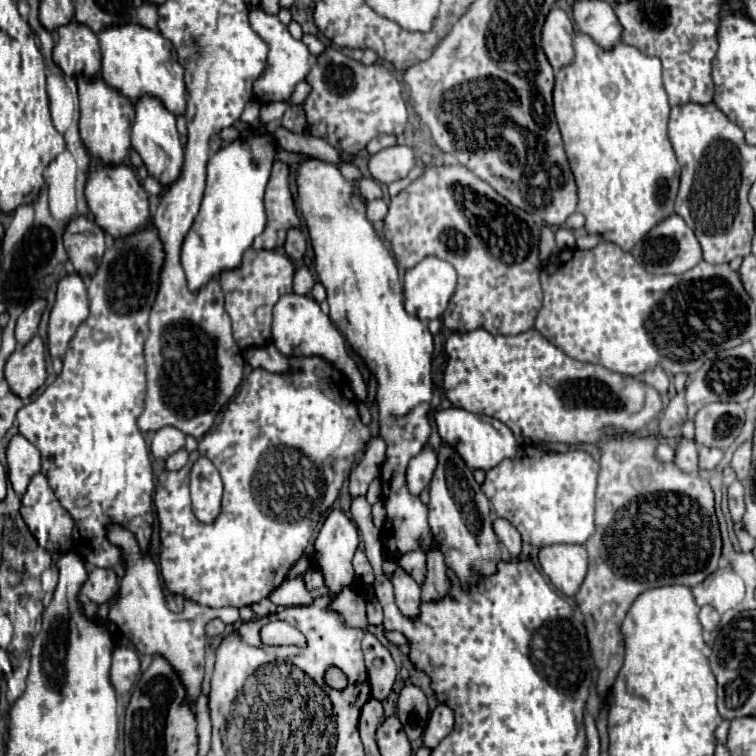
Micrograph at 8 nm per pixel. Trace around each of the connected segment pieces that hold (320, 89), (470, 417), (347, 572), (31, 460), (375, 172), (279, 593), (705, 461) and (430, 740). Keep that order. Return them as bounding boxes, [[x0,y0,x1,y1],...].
[[304,48,408,154],[430,408,518,470],[312,510,358,594],[6,434,40,496],[368,146,414,184],[270,576,312,606],[700,446,722,470],[424,704,454,748]]

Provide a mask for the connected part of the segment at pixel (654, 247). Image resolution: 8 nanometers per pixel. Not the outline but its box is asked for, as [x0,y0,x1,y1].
[632,214,702,274]

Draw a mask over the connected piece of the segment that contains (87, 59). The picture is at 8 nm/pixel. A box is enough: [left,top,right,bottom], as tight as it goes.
[54,20,102,76]

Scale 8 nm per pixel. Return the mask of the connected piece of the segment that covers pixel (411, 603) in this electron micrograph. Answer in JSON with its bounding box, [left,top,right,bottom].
[392,568,420,618]

